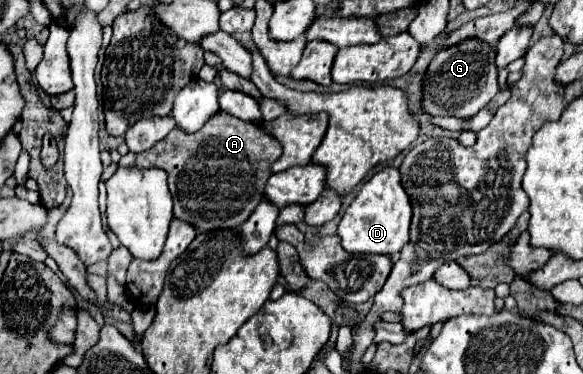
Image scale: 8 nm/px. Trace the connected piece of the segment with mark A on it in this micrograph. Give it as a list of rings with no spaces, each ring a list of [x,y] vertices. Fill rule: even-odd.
[[[216,112],[194,134],[174,128],[154,148],[138,154],[136,166],[164,170],[174,200],[174,218],[192,224],[198,232],[212,232],[236,228],[254,212],[262,202],[262,184],[270,178],[268,168],[278,160],[280,150],[260,124]]]

